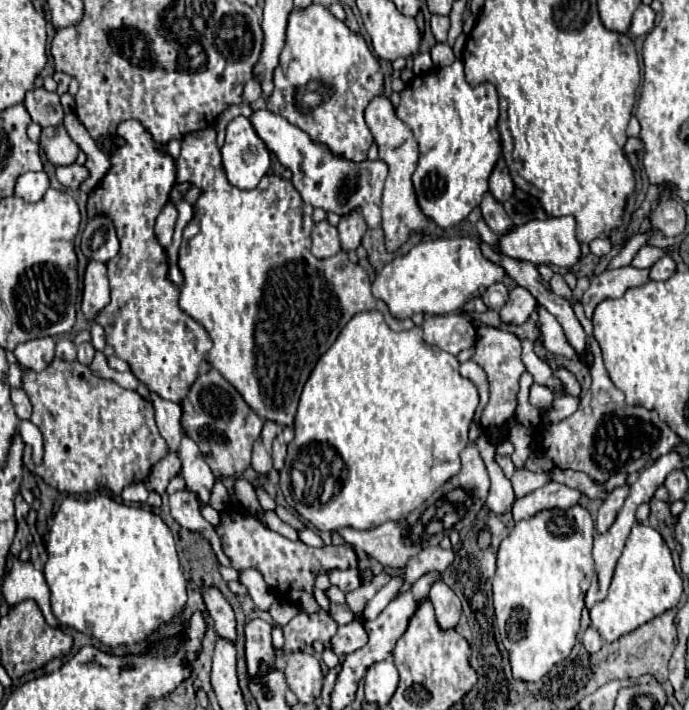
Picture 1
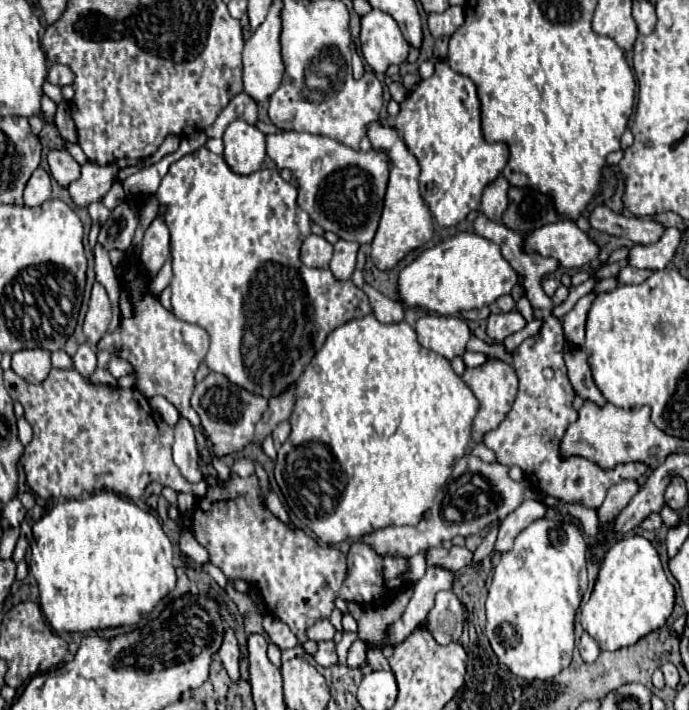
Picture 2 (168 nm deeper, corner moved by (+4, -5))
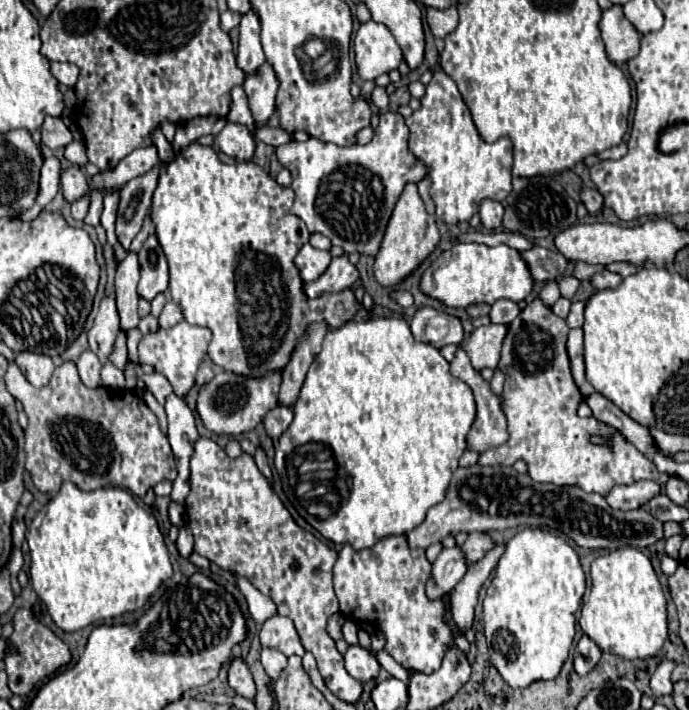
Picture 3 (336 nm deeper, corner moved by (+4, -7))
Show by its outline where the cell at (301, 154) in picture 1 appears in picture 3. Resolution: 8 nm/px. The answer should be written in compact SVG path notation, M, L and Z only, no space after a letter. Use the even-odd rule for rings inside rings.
M385 112L385 114L381 114L381 122L375 130L373 140L365 146L355 144L355 146L339 148L339 146L335 146L331 142L323 142L319 138L309 138L307 142L291 140L291 142L279 146L275 152L277 160L293 176L293 184L291 184L291 188L295 190L293 214L297 214L307 224L309 232L325 234L333 244L341 246L345 250L345 254L359 252L359 254L375 256L379 250L387 220L393 212L393 206L395 206L405 182L419 182L427 174L425 164L409 152L407 138L409 138L409 130L403 122L403 116L397 112Z

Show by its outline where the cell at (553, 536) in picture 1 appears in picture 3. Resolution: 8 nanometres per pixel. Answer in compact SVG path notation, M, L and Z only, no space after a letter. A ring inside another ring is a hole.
M525 528L507 542L483 600L483 624L491 662L509 686L525 688L537 680L553 680L561 672L583 594L585 574L579 556L563 536L547 528Z

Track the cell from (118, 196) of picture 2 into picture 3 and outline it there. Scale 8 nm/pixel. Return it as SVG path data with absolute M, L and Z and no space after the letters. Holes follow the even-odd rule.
M92 190L91 200L89 204L88 213L84 219L84 223L96 226L100 223L100 217L103 210L104 195L99 190Z

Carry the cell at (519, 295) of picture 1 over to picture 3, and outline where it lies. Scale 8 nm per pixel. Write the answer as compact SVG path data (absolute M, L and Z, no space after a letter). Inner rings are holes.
M487 324L477 328L463 350L469 354L471 364L475 370L481 368L495 368L499 364L499 354L503 340L507 336L505 324Z

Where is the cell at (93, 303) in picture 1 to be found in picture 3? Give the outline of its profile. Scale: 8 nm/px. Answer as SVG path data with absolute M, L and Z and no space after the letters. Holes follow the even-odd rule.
M103 296L95 322L87 334L89 348L99 356L101 362L107 362L107 358L113 350L117 330L119 330L119 316L117 316L117 308L115 308L115 300L109 296Z

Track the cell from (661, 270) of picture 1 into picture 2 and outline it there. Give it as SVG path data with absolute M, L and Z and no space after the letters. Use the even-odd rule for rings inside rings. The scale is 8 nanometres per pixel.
M625 266L617 274L617 284L641 284L651 276L651 270L637 270L633 266Z

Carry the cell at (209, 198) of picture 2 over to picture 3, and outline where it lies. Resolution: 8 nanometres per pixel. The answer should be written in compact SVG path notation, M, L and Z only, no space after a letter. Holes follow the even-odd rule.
M189 144L187 148L181 150L181 154L167 166L165 174L159 176L155 194L153 194L153 204L151 204L151 220L155 224L155 234L159 238L159 244L167 256L169 262L169 292L171 298L175 300L175 304L179 304L183 318L189 324L197 324L197 326L205 326L213 332L213 340L211 346L207 348L207 356L211 358L211 362L227 372L245 376L245 378L263 378L271 372L281 372L289 360L291 354L299 342L299 338L305 336L307 328L311 324L317 322L327 322L329 328L341 328L345 322L353 320L361 308L361 304L355 298L355 292L351 288L341 290L341 292L333 292L333 294L321 294L317 298L309 298L303 292L303 280L299 276L299 270L295 266L295 256L299 252L299 248L305 244L305 222L301 222L301 218L297 218L295 214L291 214L291 204L293 204L295 192L291 188L279 186L275 182L275 178L271 174L267 174L261 166L257 166L255 162L241 162L241 164L223 164L217 158L217 152L213 146L201 146L201 144Z

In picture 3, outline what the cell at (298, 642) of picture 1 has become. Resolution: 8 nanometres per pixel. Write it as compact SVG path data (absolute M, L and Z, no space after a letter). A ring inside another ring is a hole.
M337 612L337 614L333 614L329 618L329 622L327 622L327 634L333 640L339 640L341 638L341 624L343 624L343 620L345 620L345 616L341 612Z

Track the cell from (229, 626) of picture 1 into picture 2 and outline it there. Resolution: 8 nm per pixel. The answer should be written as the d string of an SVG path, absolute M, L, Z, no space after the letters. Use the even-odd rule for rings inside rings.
M231 628L225 630L225 640L223 640L223 646L219 650L219 658L223 660L223 666L229 674L229 678L233 682L239 682L239 644L237 644L237 638L233 634Z

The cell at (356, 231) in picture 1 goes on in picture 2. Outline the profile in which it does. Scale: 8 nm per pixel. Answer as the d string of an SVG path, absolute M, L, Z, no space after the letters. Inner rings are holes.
M339 240L339 242L335 244L335 254L333 254L333 258L331 258L329 270L333 272L333 276L335 276L337 280L347 280L347 278L351 278L351 274L353 274L353 270L355 270L357 250L359 250L359 244L357 244L357 242Z

